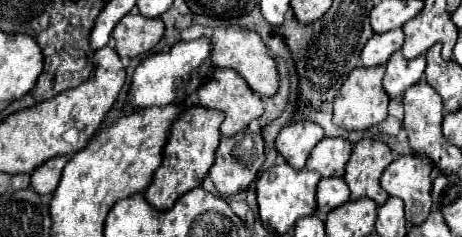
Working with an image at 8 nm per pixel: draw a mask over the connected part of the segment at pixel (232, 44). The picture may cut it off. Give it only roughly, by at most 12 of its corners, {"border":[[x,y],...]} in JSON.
{"border":[[215,28],[213,64],[239,72],[261,98],[279,72],[257,32]]}

